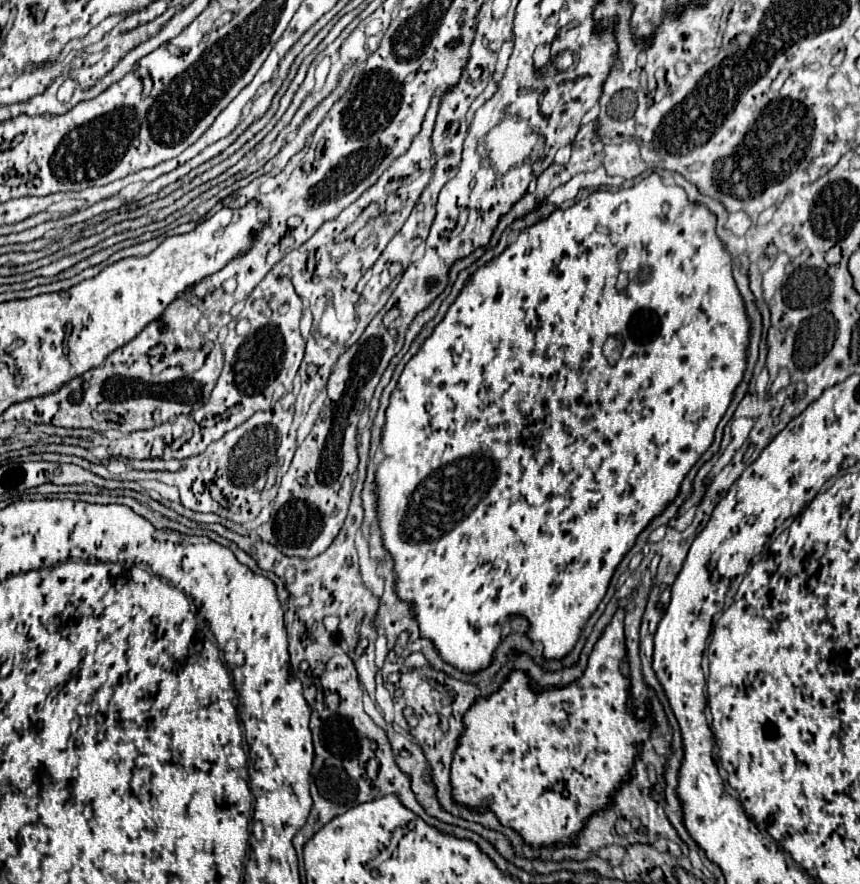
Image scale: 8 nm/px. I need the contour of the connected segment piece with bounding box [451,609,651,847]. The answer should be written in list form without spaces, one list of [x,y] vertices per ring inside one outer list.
[[[623,609],[613,615],[611,623],[593,647],[585,675],[569,687],[533,693],[525,673],[513,671],[497,693],[471,705],[463,717],[465,733],[459,739],[451,765],[455,801],[495,811],[499,821],[521,833],[531,847],[571,843],[575,833],[583,827],[583,819],[609,803],[609,795],[619,787],[621,779],[629,777],[629,767],[637,755],[635,743],[647,739],[651,727],[649,719],[637,721],[627,707],[629,679],[619,671],[625,657],[623,615]]]

